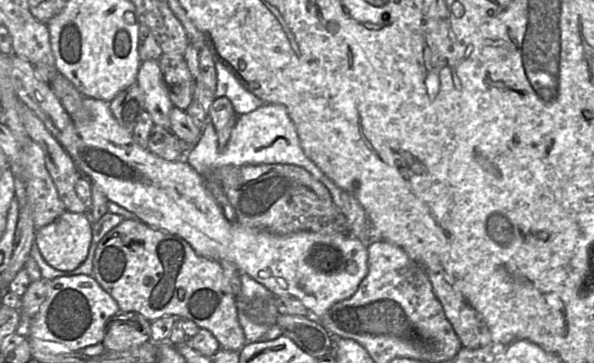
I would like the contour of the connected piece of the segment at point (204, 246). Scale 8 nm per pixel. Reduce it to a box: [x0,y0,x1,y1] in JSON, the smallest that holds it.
[64,97,368,319]

